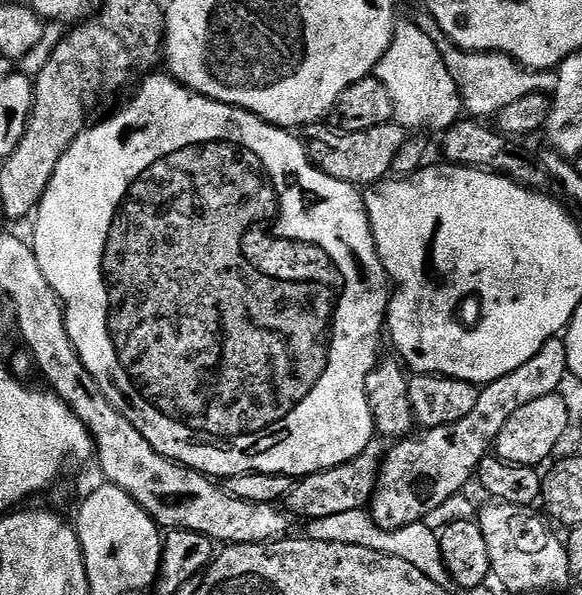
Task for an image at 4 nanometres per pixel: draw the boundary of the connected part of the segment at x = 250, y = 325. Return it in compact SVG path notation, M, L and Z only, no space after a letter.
M151 73L144 78L148 79L136 89L135 99L129 100L116 115L109 116L104 123L99 123L96 127L95 124L88 126L87 130L79 134L77 141L73 141L73 145L69 145L65 157L61 157L61 161L51 178L51 183L45 189L43 199L33 215L33 220L35 219L33 246L37 265L41 265L41 273L45 273L45 281L49 281L53 293L63 306L63 320L67 326L67 332L85 365L85 369L89 369L89 373L93 373L93 381L97 381L97 385L101 385L101 393L105 393L105 397L109 397L111 404L139 430L141 437L145 437L145 441L149 441L149 445L153 445L153 449L157 449L167 459L174 459L176 463L184 463L187 467L194 467L195 470L212 477L252 475L253 473L302 477L353 461L358 455L364 454L370 448L367 446L370 445L371 438L376 438L377 435L375 419L371 415L371 406L367 404L367 374L374 369L381 355L379 334L384 334L385 331L389 302L387 270L384 269L379 251L375 248L375 238L371 232L371 222L367 216L367 206L363 203L362 194L357 190L356 184L346 183L337 177L329 177L319 170L312 163L304 140L300 136L299 139L295 136L298 134L282 127L274 127L251 111L233 105L225 105L221 101L206 99L203 95L198 95L196 91L182 87L176 79L171 78L170 74L155 74L159 73Z

